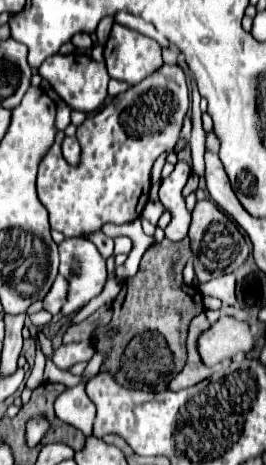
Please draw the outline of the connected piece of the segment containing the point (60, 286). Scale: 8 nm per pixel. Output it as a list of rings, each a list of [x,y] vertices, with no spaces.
[[[56,276],[50,292],[44,298],[44,308],[48,312],[52,312],[52,314],[58,314],[60,308],[62,308],[62,304],[64,304],[64,300],[66,300],[66,290],[68,290],[66,278],[64,276]]]

